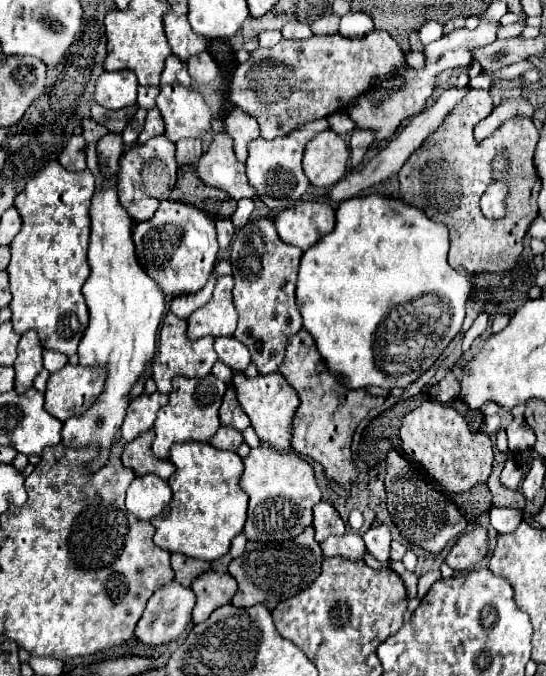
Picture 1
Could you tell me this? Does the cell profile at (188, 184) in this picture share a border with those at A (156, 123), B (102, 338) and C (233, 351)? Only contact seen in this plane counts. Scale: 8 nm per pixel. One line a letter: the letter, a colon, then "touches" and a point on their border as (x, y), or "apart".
A: apart
B: apart
C: apart

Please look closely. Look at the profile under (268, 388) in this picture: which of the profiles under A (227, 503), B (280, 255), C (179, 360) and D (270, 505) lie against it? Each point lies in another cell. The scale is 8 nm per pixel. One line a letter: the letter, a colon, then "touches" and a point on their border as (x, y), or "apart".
A: apart
B: touches (269, 373)
C: apart
D: touches (276, 449)

